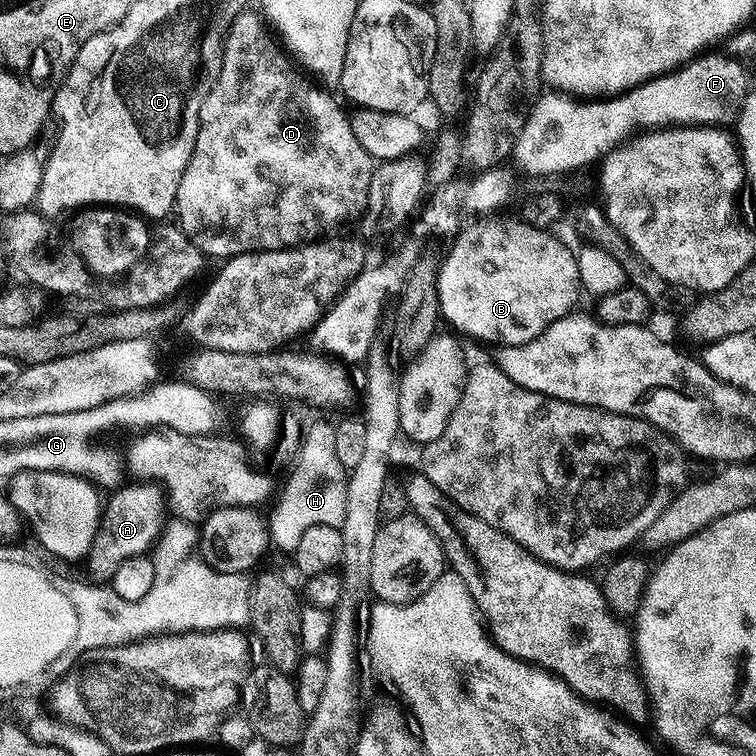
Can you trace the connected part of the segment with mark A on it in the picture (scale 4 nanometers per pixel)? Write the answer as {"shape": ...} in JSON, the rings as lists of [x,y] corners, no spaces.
{"shape":[[[131,482],[115,489],[112,496],[107,497],[100,514],[100,529],[92,548],[88,551],[86,565],[93,581],[111,581],[114,570],[126,558],[145,555],[159,541],[164,531],[166,515],[166,492],[161,485],[155,482]]]}

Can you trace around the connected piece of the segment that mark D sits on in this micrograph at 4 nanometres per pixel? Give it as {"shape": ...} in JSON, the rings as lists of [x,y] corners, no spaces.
{"shape":[[[251,10],[239,12],[228,27],[228,34],[224,37],[222,70],[218,74],[216,85],[204,99],[204,105],[200,111],[198,138],[194,142],[190,162],[178,182],[178,194],[174,209],[175,219],[186,234],[186,238],[190,238],[190,242],[194,242],[194,246],[198,246],[198,250],[208,258],[212,258],[212,256],[227,258],[241,256],[247,252],[273,252],[279,248],[297,248],[302,243],[311,242],[331,233],[335,229],[332,228],[335,224],[344,224],[351,216],[356,216],[359,212],[361,215],[368,207],[368,194],[372,190],[374,159],[362,148],[361,143],[354,136],[349,113],[344,113],[340,109],[341,101],[339,99],[336,101],[332,97],[331,91],[325,90],[319,83],[313,82],[303,71],[300,73],[292,69],[292,64],[288,61],[289,53],[281,47],[277,37],[269,31],[265,21],[259,15],[257,16]]]}

